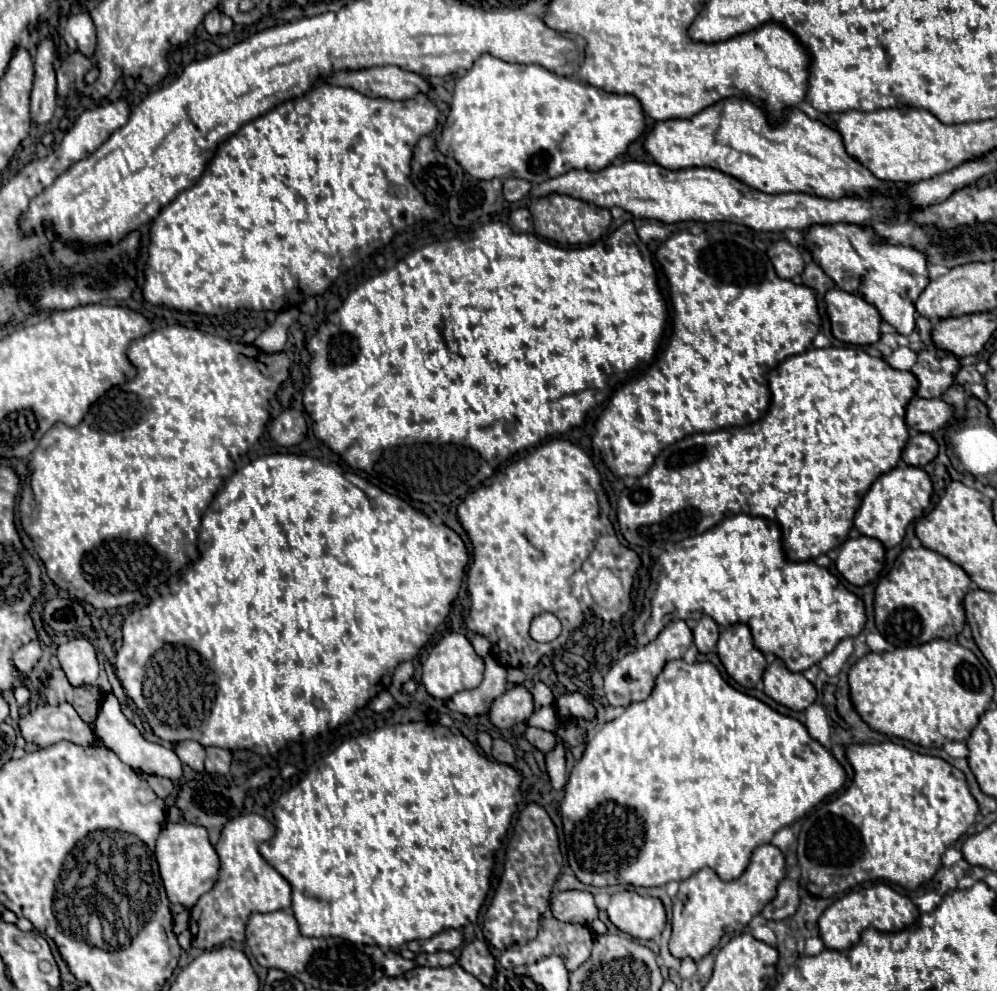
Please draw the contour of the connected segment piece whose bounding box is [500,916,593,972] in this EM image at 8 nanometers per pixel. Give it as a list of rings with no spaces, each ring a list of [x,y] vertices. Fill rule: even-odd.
[[[543,916],[541,924],[539,924],[537,938],[523,946],[513,944],[508,947],[501,954],[500,964],[504,969],[509,969],[513,968],[515,964],[527,964],[529,960],[537,962],[541,958],[557,954],[557,956],[561,956],[565,960],[567,970],[573,972],[591,956],[591,946],[593,946],[593,932],[591,932],[591,928],[587,928],[583,924],[567,924],[567,922],[561,922],[561,920],[553,918],[553,916]]]

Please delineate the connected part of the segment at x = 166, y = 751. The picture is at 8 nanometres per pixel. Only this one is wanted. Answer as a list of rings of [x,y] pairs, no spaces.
[[[107,694],[103,704],[101,704],[101,710],[99,710],[99,716],[95,720],[95,736],[99,738],[101,744],[105,744],[109,750],[113,750],[119,760],[127,766],[131,766],[133,770],[137,772],[145,772],[145,774],[155,774],[155,776],[165,776],[165,778],[181,778],[183,776],[183,768],[181,768],[181,760],[177,758],[177,754],[171,750],[171,748],[165,748],[161,744],[155,744],[155,742],[149,742],[135,724],[131,724],[125,714],[121,712],[121,704],[119,700],[113,696],[113,694]]]

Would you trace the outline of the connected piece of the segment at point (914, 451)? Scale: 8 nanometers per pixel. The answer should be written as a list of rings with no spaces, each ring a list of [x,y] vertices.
[[[919,432],[919,434],[913,434],[903,450],[903,460],[909,464],[909,466],[919,466],[923,468],[925,464],[929,464],[939,452],[939,444],[937,440],[931,436],[931,434],[925,434],[925,432]]]

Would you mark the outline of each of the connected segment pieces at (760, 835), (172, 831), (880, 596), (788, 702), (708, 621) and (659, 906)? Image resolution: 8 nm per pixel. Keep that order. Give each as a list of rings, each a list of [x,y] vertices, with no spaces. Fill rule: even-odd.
[[[673,660],[663,668],[651,696],[645,702],[635,702],[627,708],[601,706],[601,709],[605,710],[603,711],[605,720],[597,716],[593,721],[580,721],[587,733],[587,748],[585,748],[583,758],[575,764],[569,776],[569,782],[565,786],[565,796],[559,808],[561,820],[563,820],[565,842],[569,848],[569,866],[573,868],[575,876],[581,882],[591,884],[591,886],[609,886],[609,884],[633,884],[633,886],[645,886],[645,888],[663,886],[671,880],[677,880],[677,882],[687,880],[689,876],[693,876],[705,866],[713,868],[721,880],[735,880],[745,872],[751,852],[757,846],[771,842],[777,830],[793,824],[803,814],[807,814],[815,804],[835,794],[847,778],[843,766],[837,762],[833,752],[827,750],[823,744],[819,744],[815,738],[811,738],[807,728],[799,720],[779,714],[765,702],[735,690],[721,676],[717,666],[711,662],[687,664],[685,660]]]
[[[167,822],[167,826],[161,830],[157,848],[155,848],[159,874],[163,880],[163,886],[167,890],[171,904],[183,904],[187,910],[193,908],[193,904],[213,888],[219,876],[219,856],[209,842],[209,834],[205,828],[189,822]]]
[[[903,550],[893,570],[875,590],[875,626],[893,646],[919,646],[929,640],[955,640],[965,626],[963,598],[969,592],[965,570],[933,550]]]
[[[779,658],[767,666],[763,684],[765,684],[767,696],[771,696],[775,702],[779,702],[795,712],[805,710],[817,698],[813,684],[803,674],[789,672],[785,668],[783,660],[779,660]]]
[[[703,616],[697,626],[693,628],[693,636],[695,636],[695,646],[701,654],[707,652],[715,652],[717,646],[717,638],[719,638],[719,626],[713,618]]]
[[[635,890],[615,892],[607,906],[607,914],[621,932],[633,938],[655,938],[667,924],[663,902],[653,896],[641,896]]]

